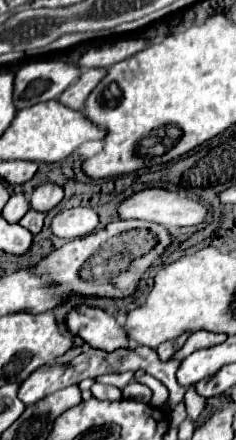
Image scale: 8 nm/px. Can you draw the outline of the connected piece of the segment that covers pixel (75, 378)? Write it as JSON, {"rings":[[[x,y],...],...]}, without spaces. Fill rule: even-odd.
{"rings":[[[137,346],[133,350],[115,350],[115,352],[105,352],[105,350],[99,350],[99,348],[87,348],[81,356],[73,358],[67,364],[53,362],[49,366],[37,368],[25,382],[21,382],[17,396],[19,396],[19,400],[23,404],[29,406],[29,404],[39,402],[41,398],[45,398],[45,396],[49,396],[49,394],[53,394],[53,392],[57,392],[61,388],[67,388],[71,384],[79,384],[83,378],[97,378],[101,374],[111,374],[111,372],[127,372],[127,370],[137,372],[137,370],[145,370],[147,374],[155,376],[157,380],[161,380],[169,388],[169,402],[171,402],[171,406],[177,406],[177,402],[183,402],[183,396],[185,396],[185,390],[187,390],[185,386],[181,386],[177,382],[177,376],[175,376],[179,364],[181,362],[178,360],[174,362],[161,362],[157,358],[157,352],[151,350],[151,348],[147,348],[147,346]]]}

